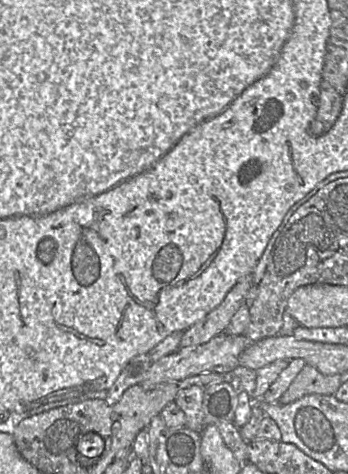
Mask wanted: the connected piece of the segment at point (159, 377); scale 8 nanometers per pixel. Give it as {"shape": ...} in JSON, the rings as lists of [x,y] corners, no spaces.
{"shape":[[[224,332],[204,344],[178,349],[176,352],[153,362],[140,385],[146,390],[152,390],[160,384],[201,373],[231,372],[239,366],[239,356],[250,344],[251,341],[244,334],[230,335]]]}

